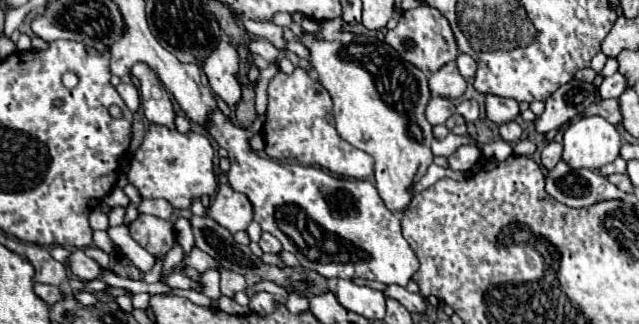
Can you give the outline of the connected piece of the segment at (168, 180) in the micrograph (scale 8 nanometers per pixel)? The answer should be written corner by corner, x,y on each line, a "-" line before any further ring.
149,124
143,144
131,160
131,170
127,172
129,182
139,190
143,198
165,198
177,210
191,208
193,200
201,196
213,196
217,192
217,176
213,170
215,150
209,140
199,132
177,132
161,124

